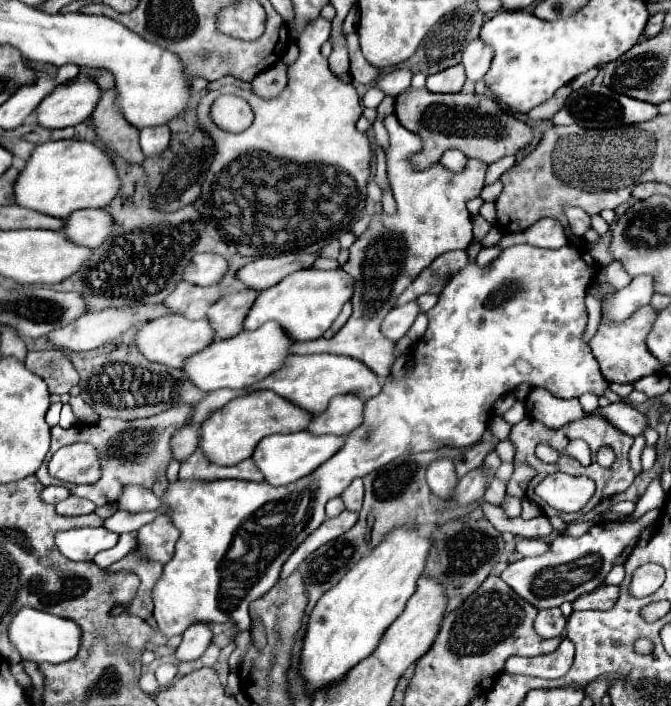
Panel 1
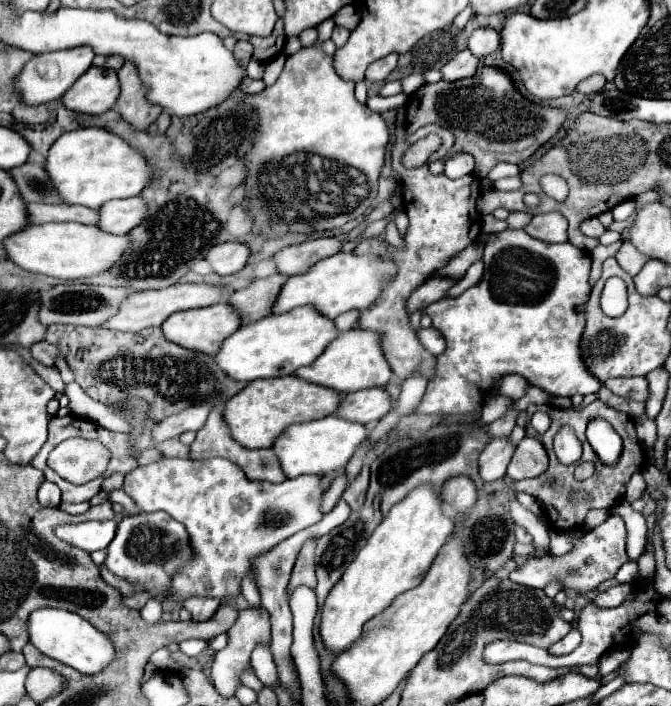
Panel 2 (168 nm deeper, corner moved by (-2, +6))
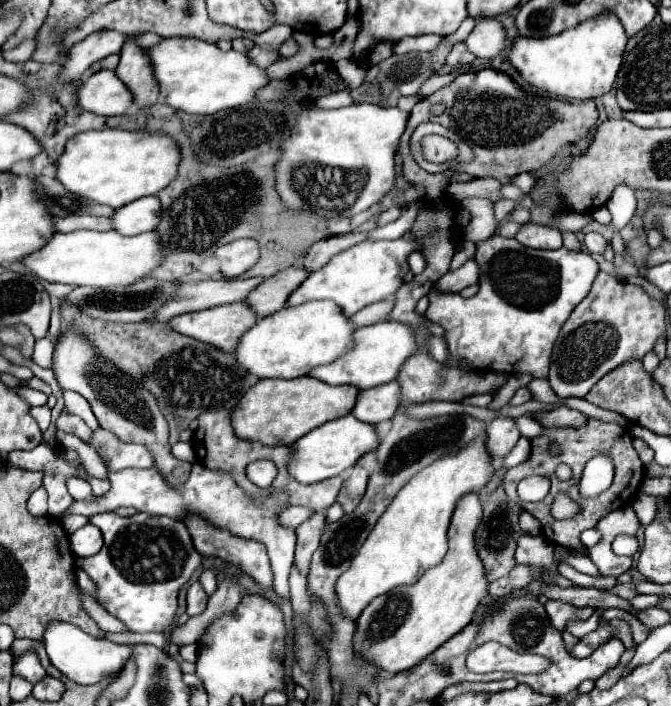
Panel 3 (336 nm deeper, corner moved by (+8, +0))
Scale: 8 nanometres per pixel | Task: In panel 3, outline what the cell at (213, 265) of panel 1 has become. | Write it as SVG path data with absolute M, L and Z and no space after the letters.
M240 238L216 250L216 256L222 260L222 274L226 278L238 278L248 268L252 268L260 258L260 246L252 238Z

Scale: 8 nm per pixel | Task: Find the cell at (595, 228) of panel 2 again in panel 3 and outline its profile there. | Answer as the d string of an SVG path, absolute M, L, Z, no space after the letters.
M596 232L586 234L586 236L584 236L584 244L586 244L588 252L592 252L592 254L604 254L604 250L606 250L606 246L608 246L608 242L606 242L600 234L596 234Z

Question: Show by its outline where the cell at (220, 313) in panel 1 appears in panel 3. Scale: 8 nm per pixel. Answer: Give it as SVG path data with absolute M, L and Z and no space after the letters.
M290 266L270 278L264 280L264 284L260 284L260 288L252 290L246 304L252 304L252 308L256 308L256 314L260 318L270 316L272 312L284 308L286 300L290 298L290 294L310 276L310 272L304 266Z

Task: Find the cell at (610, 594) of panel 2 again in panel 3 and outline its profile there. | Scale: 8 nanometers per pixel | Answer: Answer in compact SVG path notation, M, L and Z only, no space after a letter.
M548 600L546 602L546 612L548 612L548 618L550 618L552 626L558 632L566 630L566 622L588 620L594 614L594 610L588 608L588 606L586 608L576 608L576 606L564 604L564 602L556 602L556 600Z

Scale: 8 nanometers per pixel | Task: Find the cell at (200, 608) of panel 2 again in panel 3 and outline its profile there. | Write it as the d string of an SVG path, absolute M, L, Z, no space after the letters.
M194 582L190 588L188 588L188 616L198 616L200 612L204 612L206 608L206 602L208 602L208 596L202 588L200 582Z

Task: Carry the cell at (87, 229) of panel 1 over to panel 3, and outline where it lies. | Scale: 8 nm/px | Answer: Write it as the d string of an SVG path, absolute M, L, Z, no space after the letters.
M148 196L148 198L140 198L132 204L126 204L124 208L118 208L116 214L112 216L114 222L114 230L118 230L120 234L142 234L148 230L154 230L160 224L160 198L156 196Z

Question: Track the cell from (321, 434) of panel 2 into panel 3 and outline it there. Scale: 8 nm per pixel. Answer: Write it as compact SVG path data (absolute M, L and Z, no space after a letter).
M352 414L330 420L314 428L300 440L296 440L292 460L290 460L290 476L294 476L298 482L304 482L304 484L314 484L314 482L338 476L346 468L352 468L360 456L376 450L378 446L380 446L380 440L374 430L374 424L360 422Z

